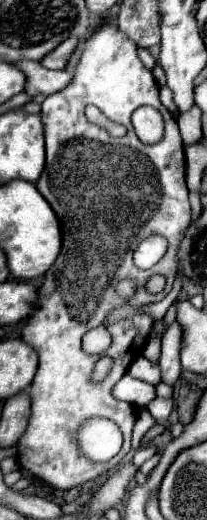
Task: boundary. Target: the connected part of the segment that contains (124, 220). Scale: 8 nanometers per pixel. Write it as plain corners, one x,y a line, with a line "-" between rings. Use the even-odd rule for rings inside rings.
101,23
89,33
83,41
81,59
71,85
63,89
63,93
55,93
41,103
41,119
47,163
43,171
45,177
41,175
37,189
61,221
63,251
55,265
45,273
45,281
39,289
39,307
21,331
21,339
39,355
39,369
29,389
31,417
27,431
17,443
17,461
21,469
29,471
41,483
51,489
67,491
117,467
131,449
131,431
137,419
137,409
131,403
117,401
111,395
111,389
125,375
127,367
143,353
153,317
149,313
135,313
115,325
107,325
113,345
101,355
87,355
81,349
81,337
85,331
99,327
113,309
123,305
141,309
161,301
171,291
177,275
175,253
179,251
183,233
189,227
191,205
185,185
185,155
179,125
159,101
159,87
153,73
139,61
137,45
125,33
119,33
115,23
-
87,105
95,105
109,119
123,123
127,135
113,139
105,129
89,123
85,117
-
139,105
153,105
163,115
165,137
155,145
141,143
133,131
131,115
-
153,233
167,237
169,249
167,255
151,267
153,271
141,271
133,263
133,253
141,239
-
151,275
163,275
167,279
167,285
159,295
153,295
143,287
-
127,277
139,283
137,295
129,301
115,293
115,285
-
101,357
111,357
113,367
103,381
93,383
91,373
-
91,417
111,419
123,431
123,453
107,463
95,463
77,449
77,427

